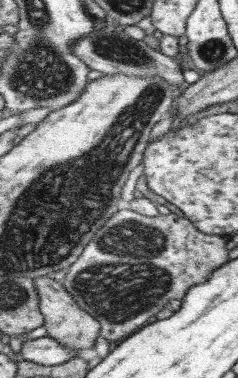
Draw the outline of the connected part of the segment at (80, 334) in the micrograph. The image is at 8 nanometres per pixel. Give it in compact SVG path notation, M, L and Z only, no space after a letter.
M44 275L34 279L36 292L39 297L39 308L44 317L44 325L48 336L60 341L64 347L76 349L78 354L82 350L92 348L100 336L100 324L94 316L82 310L74 301L72 295L66 291L63 281L56 281L52 275Z

